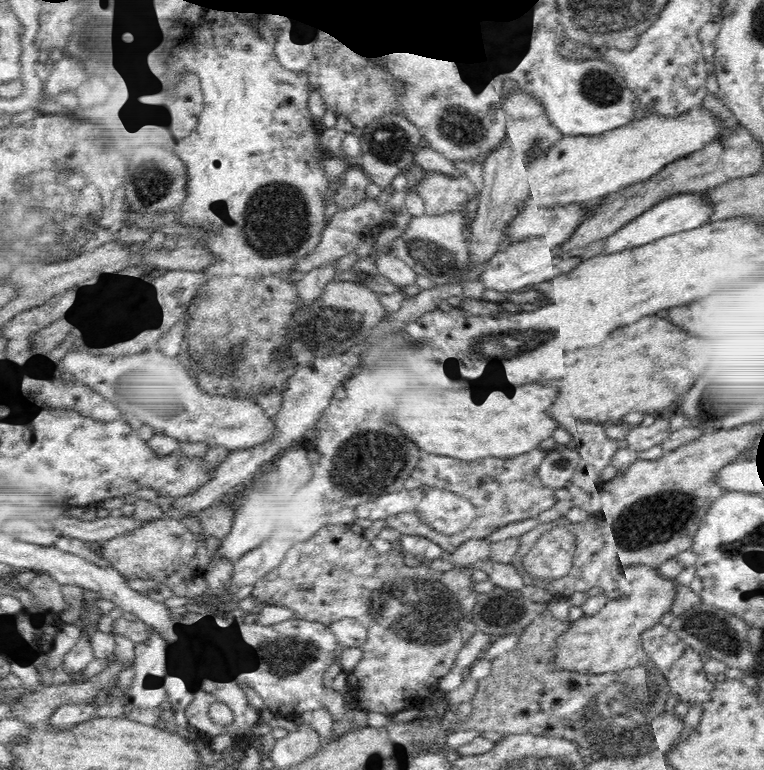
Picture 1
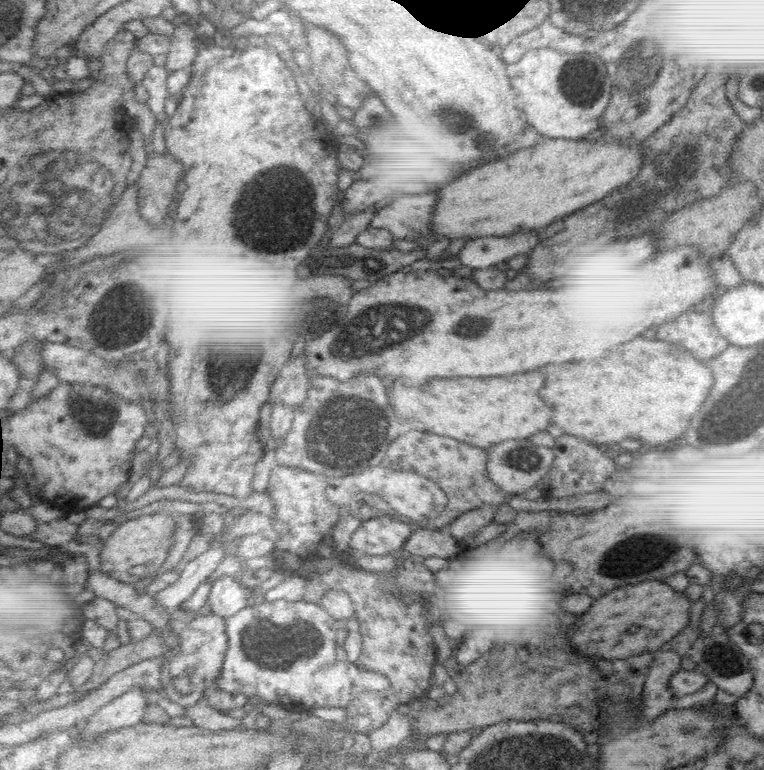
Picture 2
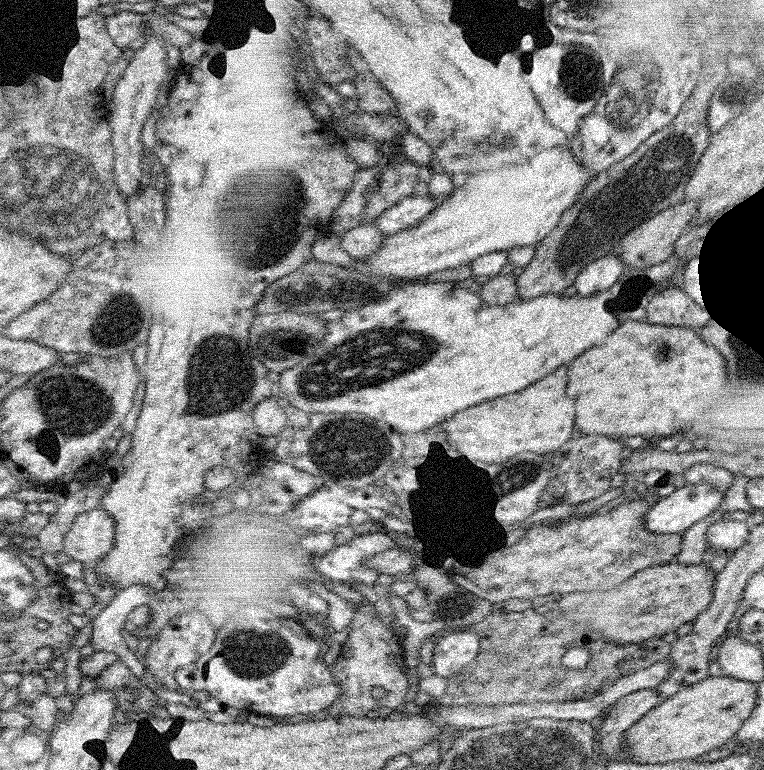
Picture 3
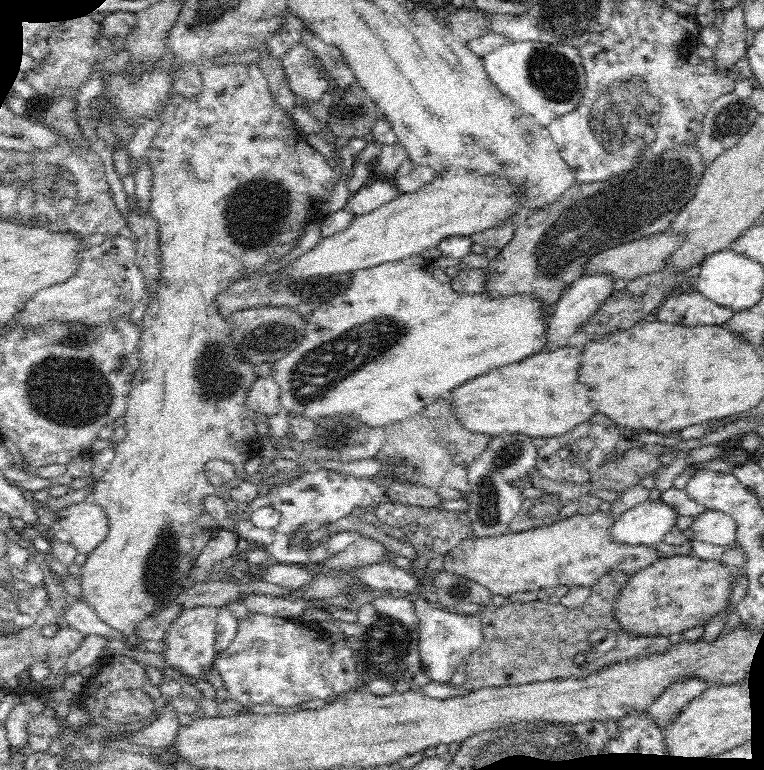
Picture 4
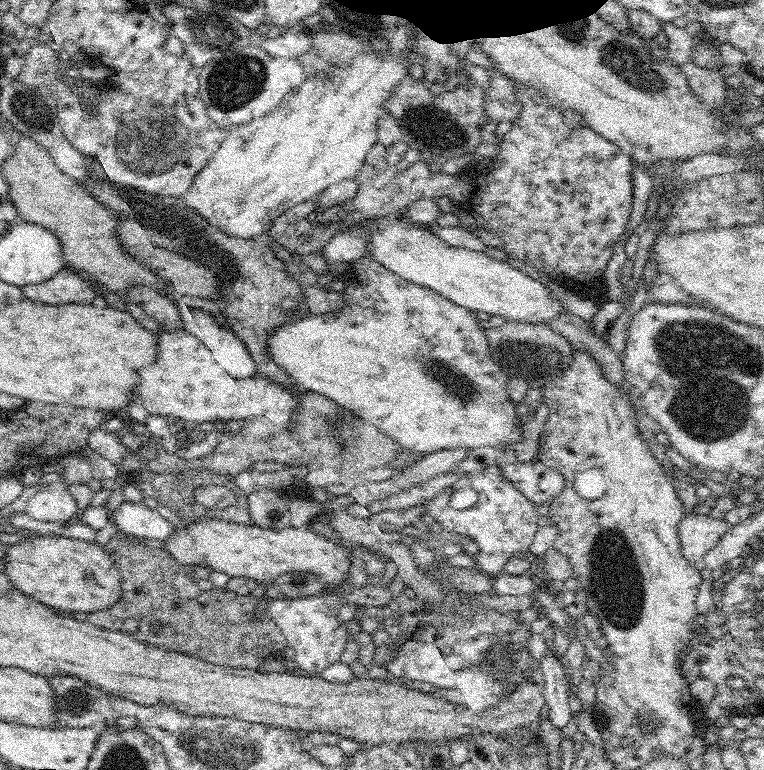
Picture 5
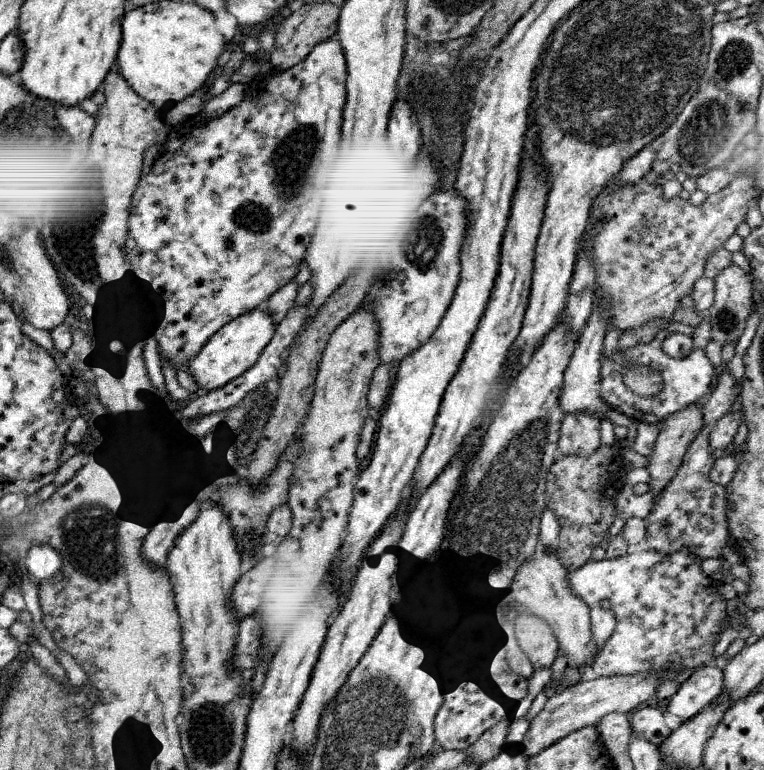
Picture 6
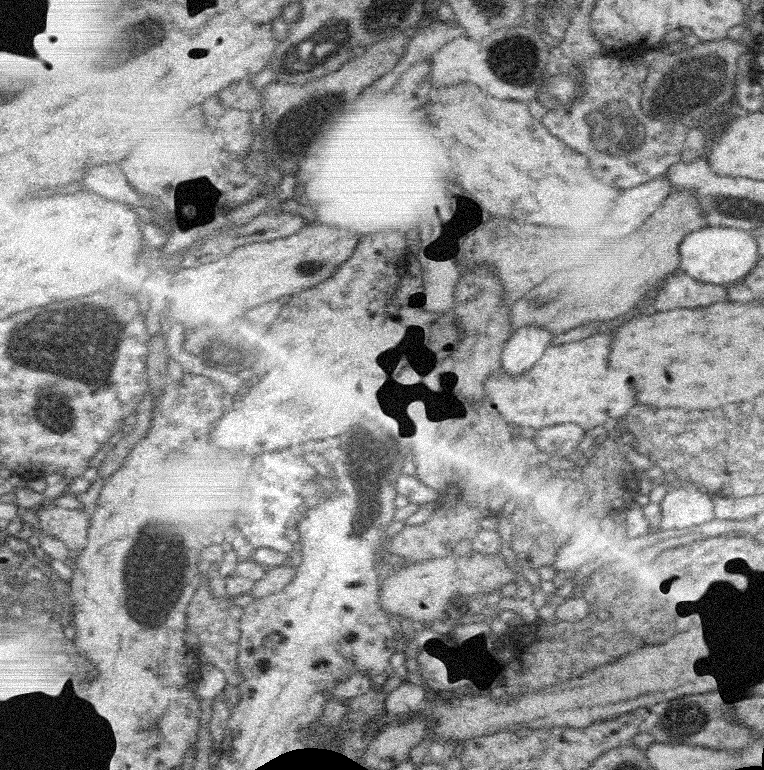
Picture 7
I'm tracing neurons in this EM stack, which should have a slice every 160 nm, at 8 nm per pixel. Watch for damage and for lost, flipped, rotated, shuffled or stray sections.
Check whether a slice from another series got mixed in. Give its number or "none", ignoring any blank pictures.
6

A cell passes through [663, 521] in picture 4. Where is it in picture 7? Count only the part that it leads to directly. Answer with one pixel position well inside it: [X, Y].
[582, 548]

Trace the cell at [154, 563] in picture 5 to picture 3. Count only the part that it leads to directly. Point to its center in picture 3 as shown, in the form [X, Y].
[518, 665]

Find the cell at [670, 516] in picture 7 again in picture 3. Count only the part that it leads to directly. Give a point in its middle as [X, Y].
[729, 535]

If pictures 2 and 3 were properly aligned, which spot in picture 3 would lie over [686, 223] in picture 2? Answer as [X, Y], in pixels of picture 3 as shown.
[672, 217]

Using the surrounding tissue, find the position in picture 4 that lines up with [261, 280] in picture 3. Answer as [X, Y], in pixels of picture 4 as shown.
[270, 271]

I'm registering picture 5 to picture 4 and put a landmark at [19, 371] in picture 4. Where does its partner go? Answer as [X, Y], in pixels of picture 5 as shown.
[753, 384]

